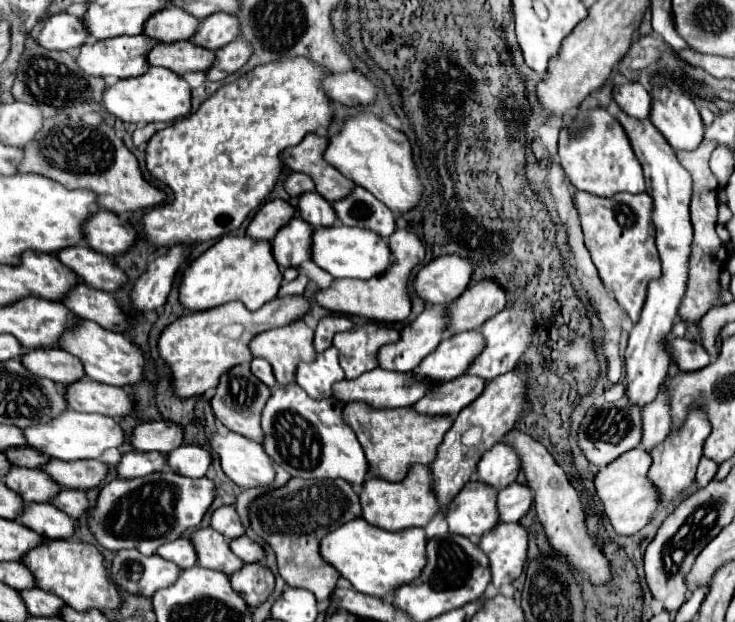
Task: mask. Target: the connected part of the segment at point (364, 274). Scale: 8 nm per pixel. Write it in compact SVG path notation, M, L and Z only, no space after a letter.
M339 223L331 227L317 227L313 231L311 259L329 275L351 279L371 279L391 267L389 247L379 235L373 235L373 231L361 231L359 227L345 227Z

